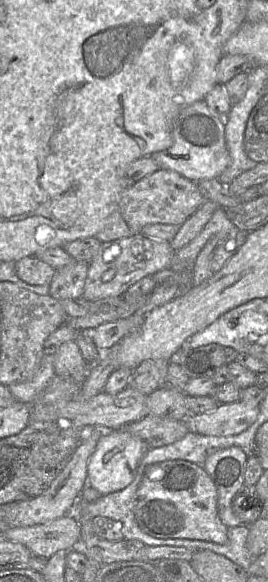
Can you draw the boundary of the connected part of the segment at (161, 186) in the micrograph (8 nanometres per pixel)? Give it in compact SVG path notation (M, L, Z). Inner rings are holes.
M160 169L133 183L122 193L119 211L132 234L139 234L148 224L181 226L204 201L196 183L175 171Z

